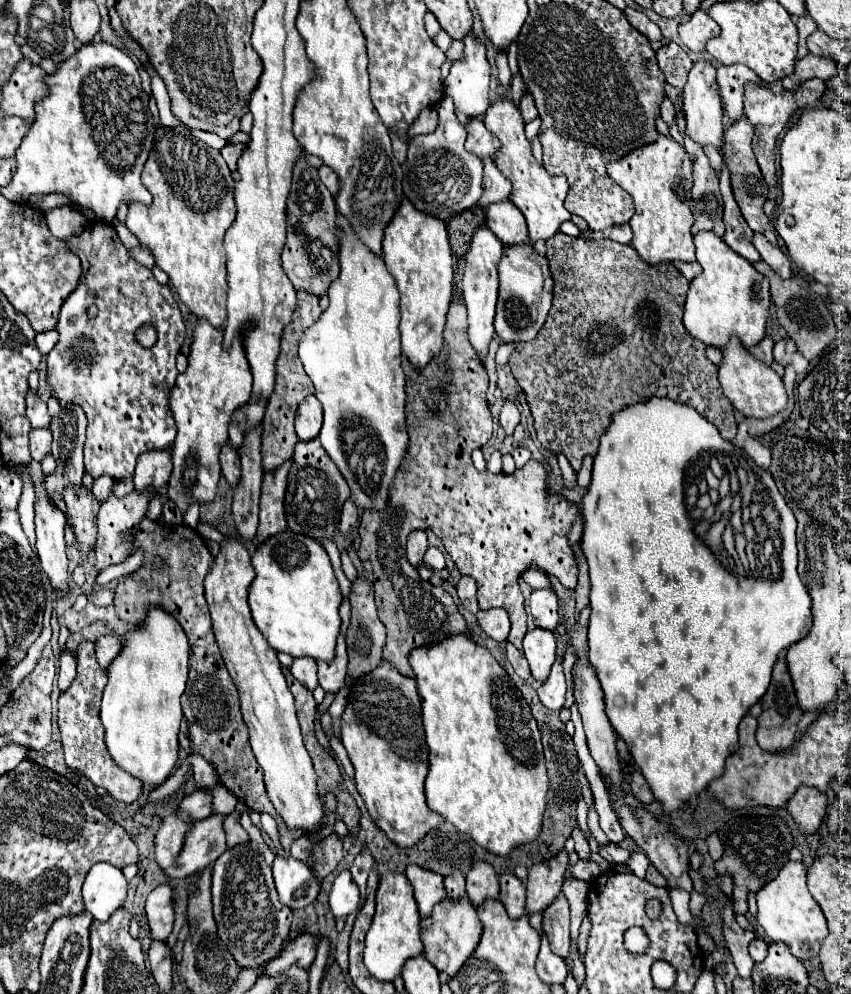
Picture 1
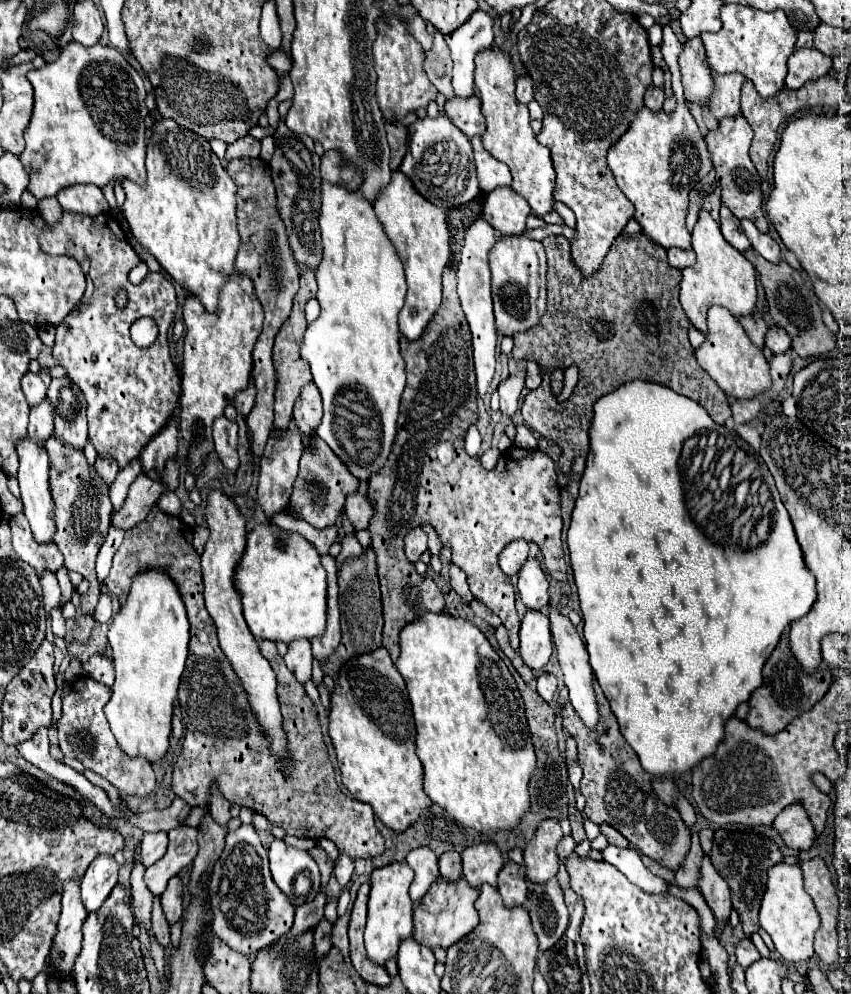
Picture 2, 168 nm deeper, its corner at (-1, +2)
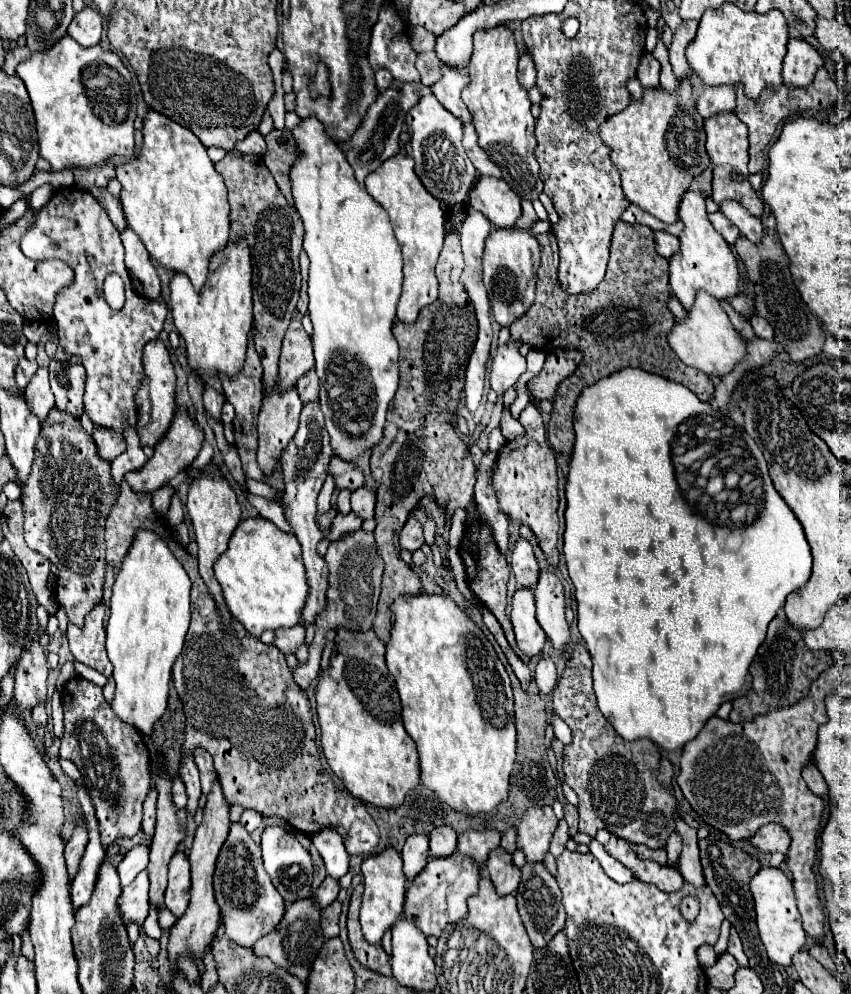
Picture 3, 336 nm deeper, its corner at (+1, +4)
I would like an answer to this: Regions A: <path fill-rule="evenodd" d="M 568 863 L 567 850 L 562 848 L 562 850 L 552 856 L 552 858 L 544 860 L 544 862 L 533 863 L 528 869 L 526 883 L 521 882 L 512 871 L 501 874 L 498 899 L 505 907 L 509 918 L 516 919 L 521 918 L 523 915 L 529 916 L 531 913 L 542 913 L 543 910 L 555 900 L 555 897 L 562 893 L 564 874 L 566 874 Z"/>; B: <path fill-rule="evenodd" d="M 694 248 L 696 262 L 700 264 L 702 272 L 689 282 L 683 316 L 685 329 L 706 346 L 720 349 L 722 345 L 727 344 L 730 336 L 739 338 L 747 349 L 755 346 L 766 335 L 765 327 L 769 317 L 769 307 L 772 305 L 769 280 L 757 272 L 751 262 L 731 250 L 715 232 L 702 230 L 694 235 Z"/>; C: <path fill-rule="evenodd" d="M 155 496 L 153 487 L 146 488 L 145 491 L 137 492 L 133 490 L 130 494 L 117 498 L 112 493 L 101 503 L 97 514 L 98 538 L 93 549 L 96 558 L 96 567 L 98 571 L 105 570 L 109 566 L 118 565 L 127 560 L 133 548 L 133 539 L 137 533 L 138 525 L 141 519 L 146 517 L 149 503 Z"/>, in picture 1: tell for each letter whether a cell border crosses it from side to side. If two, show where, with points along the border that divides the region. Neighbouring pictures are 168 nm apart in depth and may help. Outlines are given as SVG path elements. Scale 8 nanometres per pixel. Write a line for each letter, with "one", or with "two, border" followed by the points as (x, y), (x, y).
A: two, border (526, 883), (525, 899), (526, 914)
B: one
C: one

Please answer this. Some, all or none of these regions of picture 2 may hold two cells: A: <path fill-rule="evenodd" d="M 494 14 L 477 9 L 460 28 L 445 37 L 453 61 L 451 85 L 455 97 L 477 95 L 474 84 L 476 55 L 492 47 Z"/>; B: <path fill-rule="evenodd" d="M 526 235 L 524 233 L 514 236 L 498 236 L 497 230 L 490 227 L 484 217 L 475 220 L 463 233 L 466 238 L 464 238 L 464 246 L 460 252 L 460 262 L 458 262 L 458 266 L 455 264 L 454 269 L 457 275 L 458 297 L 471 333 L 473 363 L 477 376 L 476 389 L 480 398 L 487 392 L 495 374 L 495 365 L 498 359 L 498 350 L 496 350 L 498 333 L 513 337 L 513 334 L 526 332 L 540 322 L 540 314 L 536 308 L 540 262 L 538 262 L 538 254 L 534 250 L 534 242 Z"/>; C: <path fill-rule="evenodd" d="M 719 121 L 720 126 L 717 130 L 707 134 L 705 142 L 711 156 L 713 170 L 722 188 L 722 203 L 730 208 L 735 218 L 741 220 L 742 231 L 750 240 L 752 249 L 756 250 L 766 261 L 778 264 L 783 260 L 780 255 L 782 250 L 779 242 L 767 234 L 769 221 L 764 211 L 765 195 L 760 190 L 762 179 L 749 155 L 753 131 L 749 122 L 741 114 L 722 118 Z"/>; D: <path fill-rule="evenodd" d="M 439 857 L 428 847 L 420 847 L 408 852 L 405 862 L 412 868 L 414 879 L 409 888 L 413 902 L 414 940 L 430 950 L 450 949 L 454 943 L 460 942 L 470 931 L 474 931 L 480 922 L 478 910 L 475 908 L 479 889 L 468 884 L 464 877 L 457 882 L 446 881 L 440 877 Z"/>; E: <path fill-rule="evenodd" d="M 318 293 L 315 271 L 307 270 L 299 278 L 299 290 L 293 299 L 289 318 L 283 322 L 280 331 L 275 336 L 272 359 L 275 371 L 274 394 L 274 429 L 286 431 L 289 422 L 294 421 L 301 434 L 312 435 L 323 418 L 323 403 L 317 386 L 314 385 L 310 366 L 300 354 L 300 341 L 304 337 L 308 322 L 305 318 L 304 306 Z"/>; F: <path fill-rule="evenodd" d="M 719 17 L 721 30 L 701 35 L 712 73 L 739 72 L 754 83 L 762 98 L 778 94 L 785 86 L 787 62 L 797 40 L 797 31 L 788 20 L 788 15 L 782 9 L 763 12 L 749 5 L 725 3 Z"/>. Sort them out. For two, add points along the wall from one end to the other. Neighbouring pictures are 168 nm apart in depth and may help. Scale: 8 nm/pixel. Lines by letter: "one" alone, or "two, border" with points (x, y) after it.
A: one
B: two, border (499, 236), (488, 253), (492, 313), (494, 325), (498, 332)
C: two, border (741, 220), (743, 218), (751, 220), (759, 231), (766, 234)
D: two, border (439, 876), (431, 884), (423, 898), (415, 905)
E: two, border (312, 381), (306, 383), (297, 395), (292, 407), (293, 420)
F: one

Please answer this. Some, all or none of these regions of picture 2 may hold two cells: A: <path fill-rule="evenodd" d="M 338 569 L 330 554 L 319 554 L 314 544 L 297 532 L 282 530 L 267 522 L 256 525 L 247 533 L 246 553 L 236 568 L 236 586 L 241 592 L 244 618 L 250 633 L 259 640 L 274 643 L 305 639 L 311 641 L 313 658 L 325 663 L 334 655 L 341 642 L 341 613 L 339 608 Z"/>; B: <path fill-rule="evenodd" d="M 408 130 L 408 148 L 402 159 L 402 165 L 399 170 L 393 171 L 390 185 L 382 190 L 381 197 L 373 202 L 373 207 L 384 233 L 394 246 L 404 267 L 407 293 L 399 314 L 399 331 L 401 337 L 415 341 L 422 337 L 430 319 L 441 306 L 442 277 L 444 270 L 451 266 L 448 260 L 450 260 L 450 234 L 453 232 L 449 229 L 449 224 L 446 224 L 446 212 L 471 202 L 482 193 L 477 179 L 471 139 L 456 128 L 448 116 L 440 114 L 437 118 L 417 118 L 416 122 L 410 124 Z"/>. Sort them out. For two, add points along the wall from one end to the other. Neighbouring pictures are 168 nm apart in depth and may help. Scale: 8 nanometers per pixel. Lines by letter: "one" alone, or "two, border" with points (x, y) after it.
A: two, border (321, 555), (320, 561), (326, 572), (327, 584), (325, 630), (320, 637), (310, 640)
B: two, border (400, 169), (399, 171), (424, 198), (445, 212)

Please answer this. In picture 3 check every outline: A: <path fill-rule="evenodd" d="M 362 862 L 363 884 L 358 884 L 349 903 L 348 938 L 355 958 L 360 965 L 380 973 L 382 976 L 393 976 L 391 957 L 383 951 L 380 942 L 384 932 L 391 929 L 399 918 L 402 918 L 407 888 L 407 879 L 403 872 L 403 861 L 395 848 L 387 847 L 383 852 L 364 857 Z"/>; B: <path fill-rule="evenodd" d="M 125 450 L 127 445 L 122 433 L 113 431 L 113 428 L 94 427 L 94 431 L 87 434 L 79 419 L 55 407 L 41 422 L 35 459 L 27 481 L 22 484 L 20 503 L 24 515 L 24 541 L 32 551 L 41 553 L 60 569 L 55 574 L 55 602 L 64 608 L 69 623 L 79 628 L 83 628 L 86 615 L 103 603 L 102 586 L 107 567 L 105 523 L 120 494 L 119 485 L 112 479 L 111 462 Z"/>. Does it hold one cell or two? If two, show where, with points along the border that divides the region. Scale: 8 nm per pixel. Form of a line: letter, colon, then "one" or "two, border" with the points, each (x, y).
A: two, border (363, 884), (364, 889), (358, 913), (360, 929), (363, 936), (370, 943), (379, 945)
B: two, border (91, 434), (96, 446), (96, 452), (104, 460), (110, 462)

